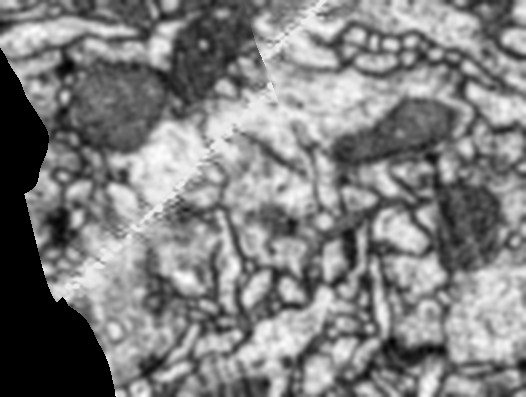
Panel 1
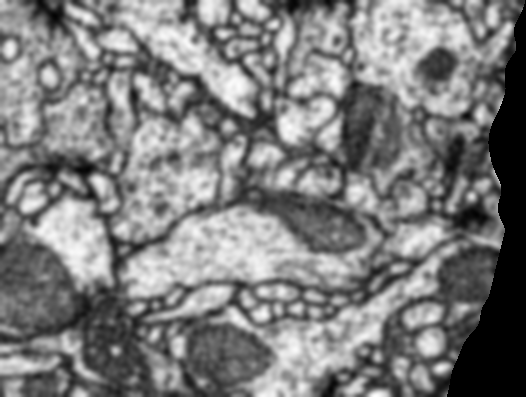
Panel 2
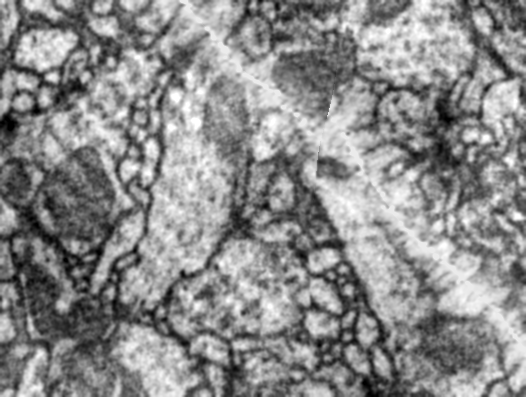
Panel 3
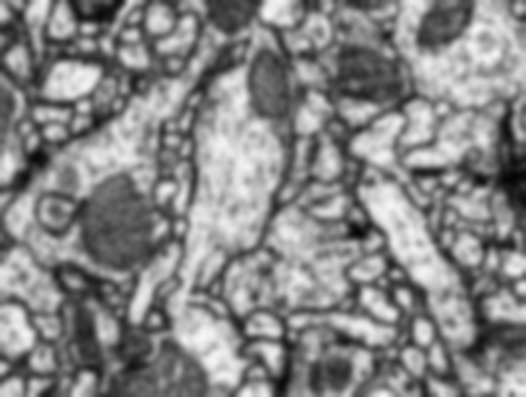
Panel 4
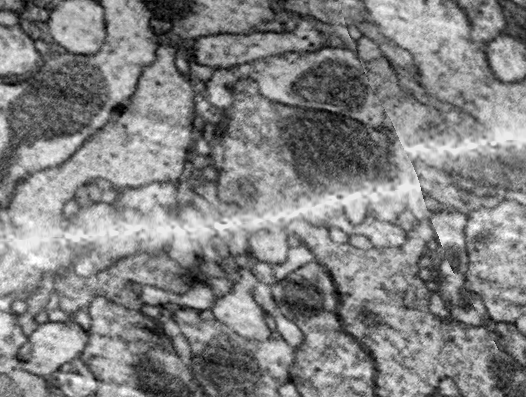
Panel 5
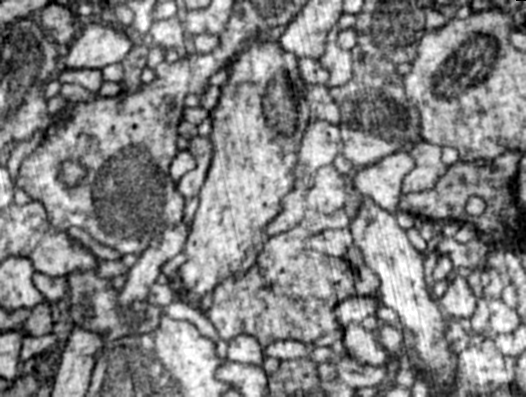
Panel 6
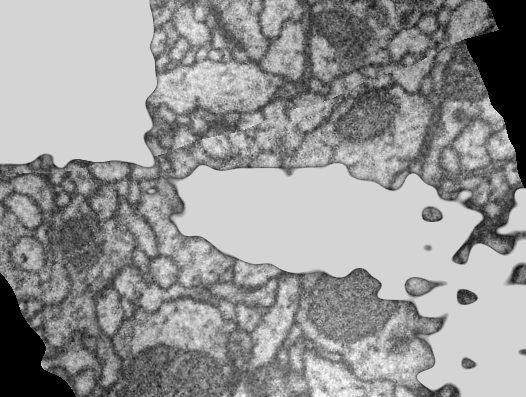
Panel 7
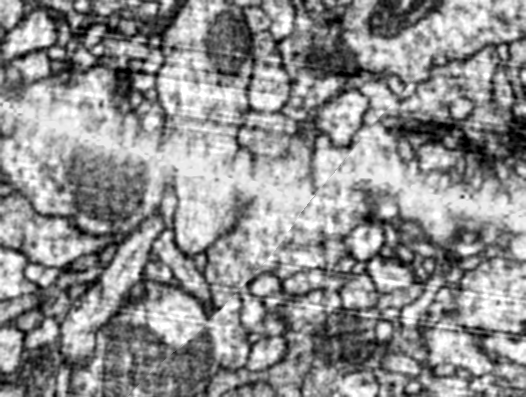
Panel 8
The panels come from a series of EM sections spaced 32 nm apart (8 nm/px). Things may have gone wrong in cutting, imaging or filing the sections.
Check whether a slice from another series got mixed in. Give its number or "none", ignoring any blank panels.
5

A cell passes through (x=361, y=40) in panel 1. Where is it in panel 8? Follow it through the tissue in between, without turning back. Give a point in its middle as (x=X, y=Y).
(x=132, y=125)

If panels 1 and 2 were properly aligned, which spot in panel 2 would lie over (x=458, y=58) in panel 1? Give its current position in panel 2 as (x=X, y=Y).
(x=361, y=293)

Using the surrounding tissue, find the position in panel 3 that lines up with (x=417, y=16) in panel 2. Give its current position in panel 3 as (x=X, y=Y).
(x=436, y=27)

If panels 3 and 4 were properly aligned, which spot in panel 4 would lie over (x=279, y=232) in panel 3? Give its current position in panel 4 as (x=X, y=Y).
(x=330, y=207)

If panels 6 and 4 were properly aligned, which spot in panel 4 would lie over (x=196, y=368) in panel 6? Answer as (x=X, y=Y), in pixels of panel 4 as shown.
(x=214, y=349)

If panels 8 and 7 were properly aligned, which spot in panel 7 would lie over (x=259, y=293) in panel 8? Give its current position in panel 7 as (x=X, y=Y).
(x=163, y=283)

